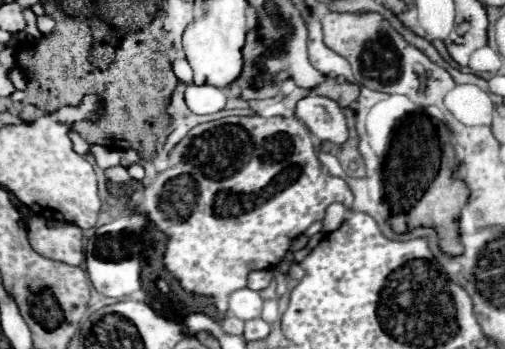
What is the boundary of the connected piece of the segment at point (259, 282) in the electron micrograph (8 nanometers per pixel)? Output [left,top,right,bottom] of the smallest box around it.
[247,269,273,291]

